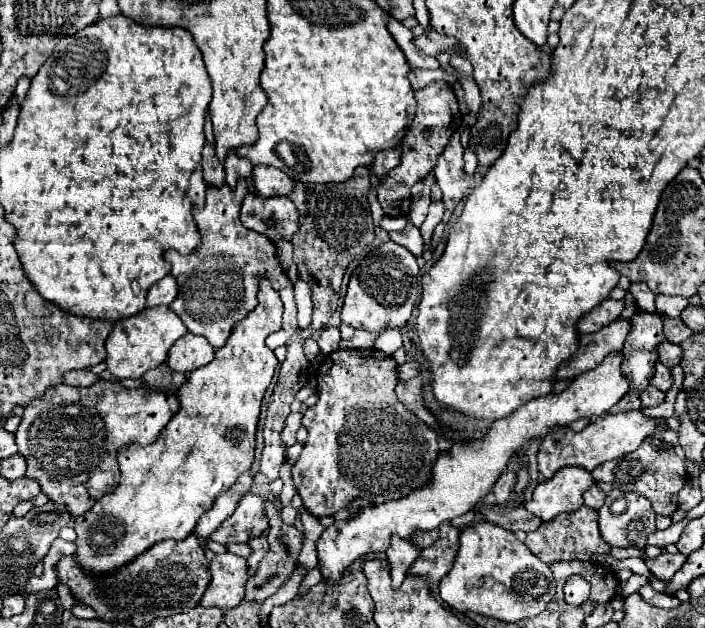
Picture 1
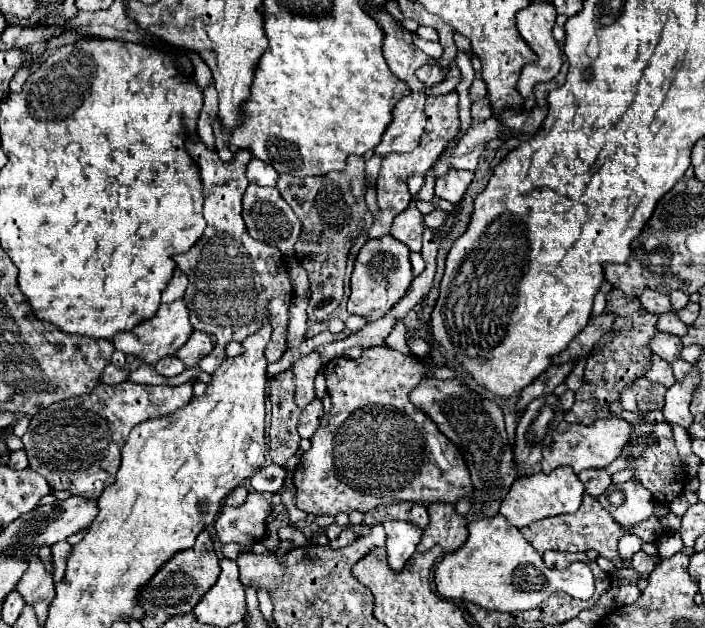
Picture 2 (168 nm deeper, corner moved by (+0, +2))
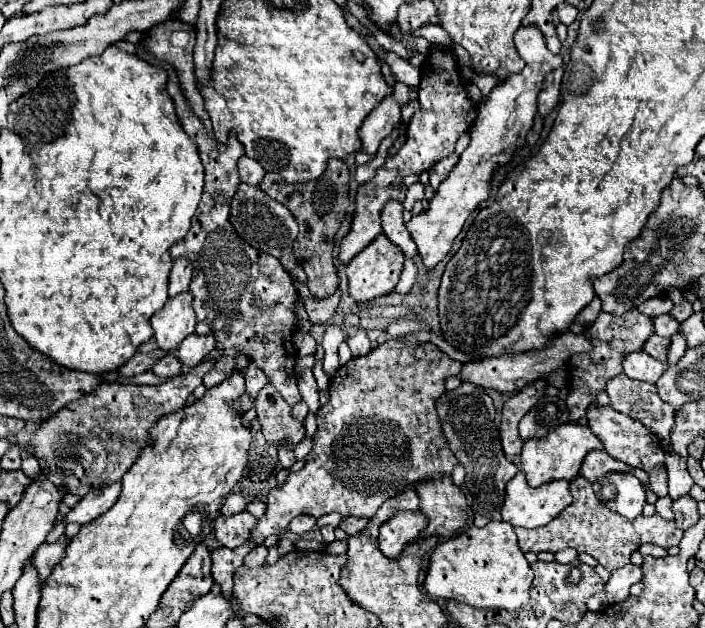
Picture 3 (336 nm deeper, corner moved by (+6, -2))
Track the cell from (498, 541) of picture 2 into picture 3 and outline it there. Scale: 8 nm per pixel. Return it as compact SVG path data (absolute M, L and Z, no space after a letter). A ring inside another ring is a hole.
M489 522L483 528L471 526L457 538L439 544L431 554L425 592L435 598L457 600L473 608L519 610L529 600L533 570L517 544L509 522Z

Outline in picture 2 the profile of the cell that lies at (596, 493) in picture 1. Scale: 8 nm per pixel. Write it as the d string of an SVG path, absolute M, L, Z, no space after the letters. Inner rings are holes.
M597 468L579 472L579 480L583 482L585 490L587 490L591 496L599 496L599 494L611 484L611 476L609 476L605 470L597 470Z

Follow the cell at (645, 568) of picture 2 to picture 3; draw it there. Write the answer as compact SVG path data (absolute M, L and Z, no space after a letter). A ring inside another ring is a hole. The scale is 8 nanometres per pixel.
M625 564L617 570L611 572L611 580L605 584L607 590L607 602L609 604L617 604L621 600L625 600L629 596L629 588L635 582L643 580L643 568L637 564Z

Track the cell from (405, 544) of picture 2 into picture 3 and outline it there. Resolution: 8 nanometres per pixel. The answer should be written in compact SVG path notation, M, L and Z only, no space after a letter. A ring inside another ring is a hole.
M399 512L379 528L379 550L391 560L399 558L403 548L419 538L425 524L427 520L421 512Z

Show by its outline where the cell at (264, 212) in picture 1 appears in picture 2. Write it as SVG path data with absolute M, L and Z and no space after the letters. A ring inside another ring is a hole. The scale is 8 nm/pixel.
M249 184L243 194L243 220L245 220L247 232L255 240L267 242L267 244L279 248L287 260L293 258L293 254L295 254L293 246L299 240L301 222L295 216L295 212L291 210L291 206L283 200L283 196L275 188L261 188L261 186Z

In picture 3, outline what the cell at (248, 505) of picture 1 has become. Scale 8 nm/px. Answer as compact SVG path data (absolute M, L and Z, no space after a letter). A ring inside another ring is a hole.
M243 510L233 516L223 516L223 514L217 516L217 520L213 522L213 530L221 546L237 548L245 540L249 540L255 524L257 524L257 518L249 510Z

